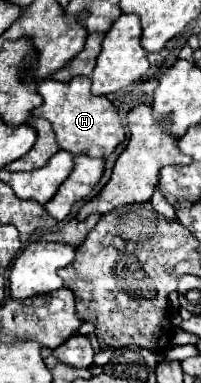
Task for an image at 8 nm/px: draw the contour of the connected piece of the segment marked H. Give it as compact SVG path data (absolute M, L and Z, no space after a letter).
M87 76L71 78L71 82L57 82L47 78L47 82L39 84L43 104L33 110L33 116L43 116L51 122L61 150L93 158L107 158L125 140L125 130L117 108L105 96L93 96L89 88L91 80Z

